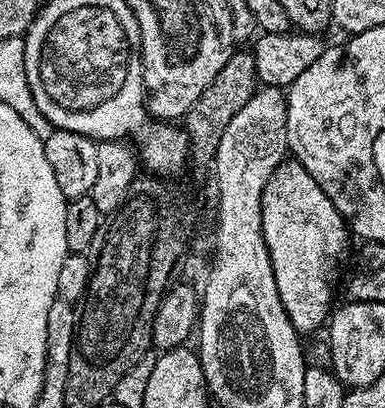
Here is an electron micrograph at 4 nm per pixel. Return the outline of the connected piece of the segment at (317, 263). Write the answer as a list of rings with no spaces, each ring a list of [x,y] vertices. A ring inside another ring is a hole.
[[[295,157],[277,164],[262,197],[262,229],[283,307],[298,333],[313,331],[330,318],[329,270],[345,247],[347,224]]]

